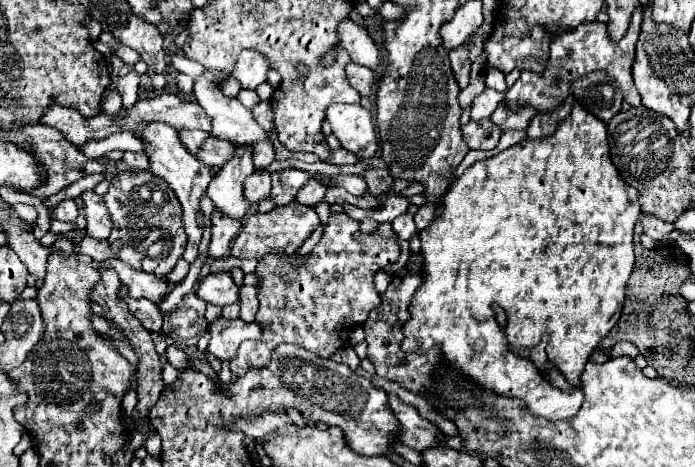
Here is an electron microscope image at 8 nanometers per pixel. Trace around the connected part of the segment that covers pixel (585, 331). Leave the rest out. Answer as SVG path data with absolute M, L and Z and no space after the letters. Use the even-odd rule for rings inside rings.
M575 102L570 116L560 122L552 138L526 138L488 158L488 166L480 166L480 162L470 166L460 176L464 178L460 190L452 190L450 186L448 194L442 198L442 214L420 232L424 284L410 302L412 318L404 326L406 338L402 350L408 352L440 344L446 362L486 390L520 398L532 414L546 420L572 418L580 410L582 398L542 396L582 396L582 392L560 392L542 378L532 364L514 356L510 346L532 348L548 334L548 360L572 386L578 386L590 354L618 322L626 282L635 264L633 230L640 216L640 194L620 178L614 164L612 174L608 174L608 158L606 122L600 122L600 118ZM494 304L504 308L508 316L506 332L502 332L500 324L494 320Z

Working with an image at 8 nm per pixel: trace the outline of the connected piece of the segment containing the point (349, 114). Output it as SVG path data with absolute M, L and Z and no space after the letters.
M330 104L326 120L340 146L358 158L372 158L378 150L372 114L362 104Z

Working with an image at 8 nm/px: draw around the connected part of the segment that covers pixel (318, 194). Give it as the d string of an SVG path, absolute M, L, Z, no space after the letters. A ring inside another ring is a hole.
M310 178L304 188L298 192L296 200L300 204L306 204L306 206L312 206L312 204L318 204L324 200L324 194L326 194L326 186L322 182L318 182L316 178Z

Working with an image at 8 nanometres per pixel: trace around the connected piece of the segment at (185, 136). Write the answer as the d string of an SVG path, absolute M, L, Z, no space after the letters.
M180 130L180 140L188 148L188 152L192 152L192 154L198 152L198 148L202 146L202 142L206 138L208 138L208 134L202 130Z

